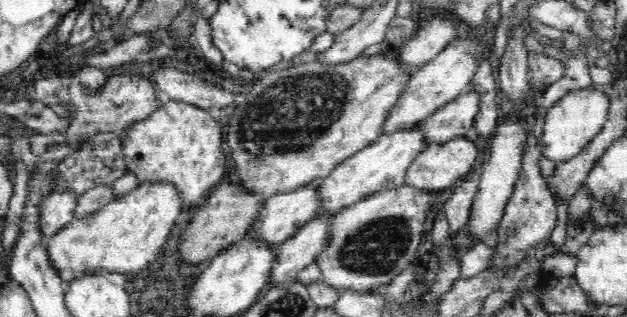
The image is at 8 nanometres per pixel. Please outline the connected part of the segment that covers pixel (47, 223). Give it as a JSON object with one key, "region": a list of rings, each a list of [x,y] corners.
{"region":[[[55,190],[41,202],[41,231],[43,235],[55,234],[61,227],[75,219],[79,195],[75,191]]]}

